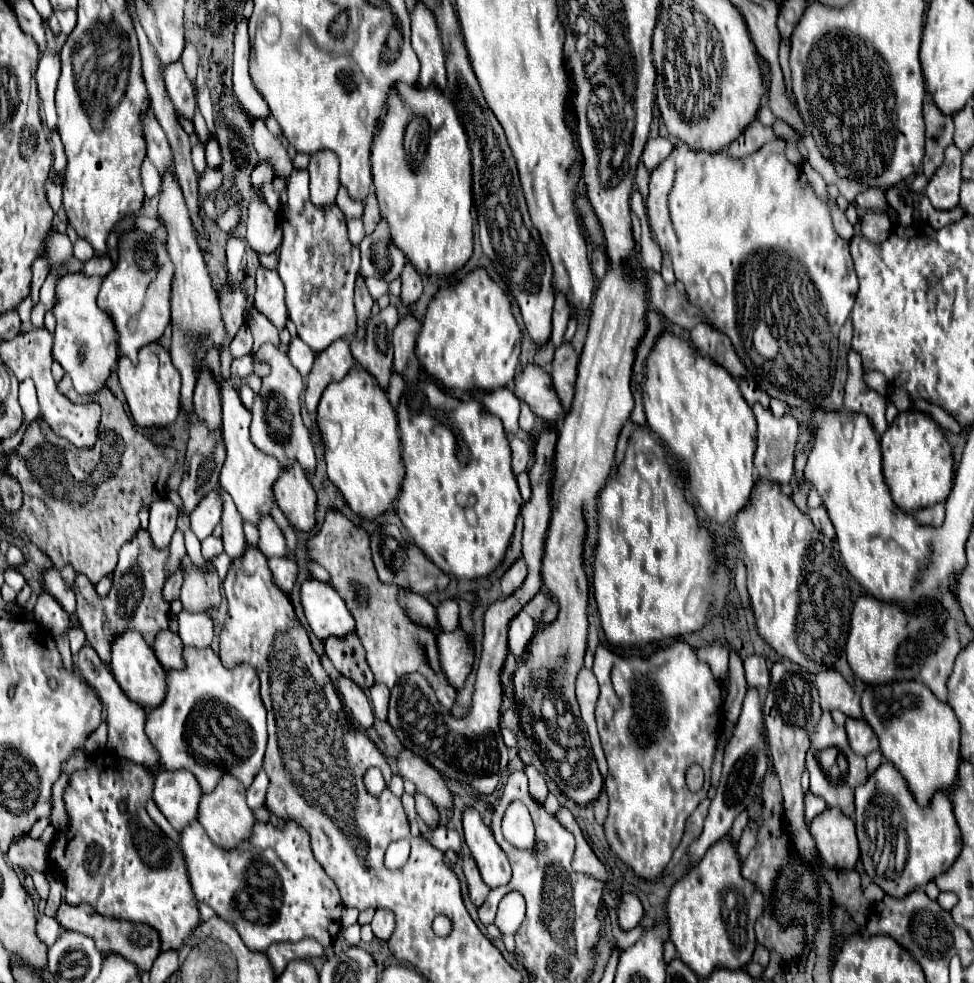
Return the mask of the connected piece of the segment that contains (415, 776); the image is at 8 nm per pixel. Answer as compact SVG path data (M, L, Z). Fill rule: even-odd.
M402 750L400 760L398 760L398 770L402 778L408 778L416 784L418 792L428 796L436 806L442 806L446 810L452 810L454 806L454 794L448 790L444 776L424 762L420 756L416 756L410 750Z

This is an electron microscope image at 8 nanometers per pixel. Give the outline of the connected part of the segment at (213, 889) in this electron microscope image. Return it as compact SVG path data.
M194 820L182 832L180 844L196 900L208 904L220 918L228 920L250 950L266 952L274 942L298 942L304 938L316 938L328 948L340 932L344 904L338 898L334 882L318 866L306 830L296 822L288 820L278 828L256 824L250 840L234 850L222 850L210 842L200 822Z

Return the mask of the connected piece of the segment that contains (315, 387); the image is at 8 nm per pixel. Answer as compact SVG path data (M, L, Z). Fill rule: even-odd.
M340 338L334 344L330 344L326 350L316 354L314 368L310 376L306 378L306 408L310 414L316 412L318 400L322 396L322 390L336 380L342 380L344 374L352 368L354 358L350 352L348 338Z

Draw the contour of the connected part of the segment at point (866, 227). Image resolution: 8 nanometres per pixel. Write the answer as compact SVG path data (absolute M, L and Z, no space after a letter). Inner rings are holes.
M868 212L862 218L862 234L866 238L870 238L870 242L882 242L882 238L886 238L886 232L890 234L890 220L886 214L882 212Z

